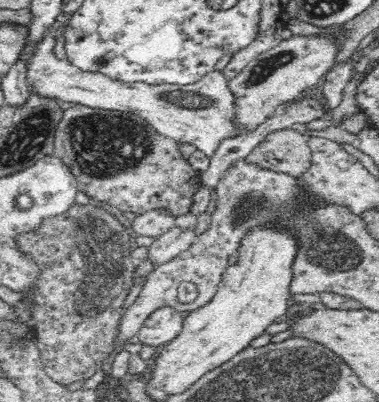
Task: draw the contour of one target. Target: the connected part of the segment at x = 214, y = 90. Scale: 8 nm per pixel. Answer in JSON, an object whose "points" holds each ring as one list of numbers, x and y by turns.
{"points":[[47,31,41,45,35,47,35,55,29,63,30,90,37,90,46,97,61,102,87,105,97,109,131,111,149,122,159,133,177,140,180,144,192,143,210,159,225,139,241,135,235,124,238,107,235,92,219,70,209,72,203,79,186,85,147,85,143,82,125,83,101,73,81,71,66,59,59,59,53,52,54,36]]}

